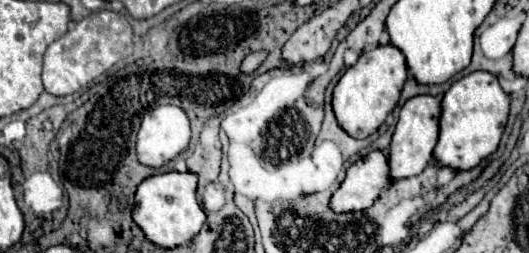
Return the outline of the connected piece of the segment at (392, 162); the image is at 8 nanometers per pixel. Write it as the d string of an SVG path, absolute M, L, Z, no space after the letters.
M414 96L402 106L400 118L388 148L388 166L390 166L392 182L402 178L412 178L430 164L432 150L438 140L438 118L440 118L440 98L436 96Z

